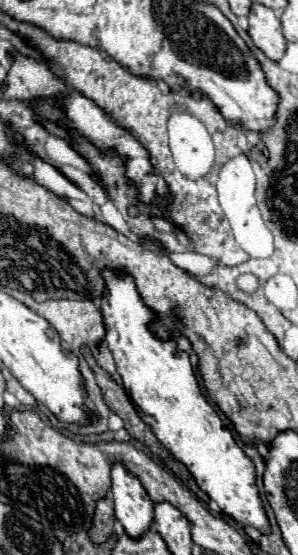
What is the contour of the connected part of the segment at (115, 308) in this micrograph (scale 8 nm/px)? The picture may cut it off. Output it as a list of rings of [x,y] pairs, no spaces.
[[[104,270],[104,280],[106,292],[102,296],[102,316],[106,324],[106,344],[130,400],[140,408],[138,416],[152,428],[158,442],[190,470],[200,490],[204,490],[224,514],[242,526],[256,528],[260,534],[270,534],[270,522],[258,486],[254,484],[254,464],[240,450],[220,414],[202,396],[188,354],[180,352],[174,340],[162,342],[150,332],[150,322],[156,316],[142,302],[130,276],[122,276],[116,270]]]

